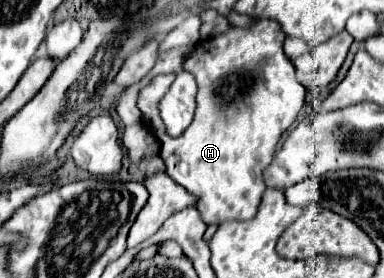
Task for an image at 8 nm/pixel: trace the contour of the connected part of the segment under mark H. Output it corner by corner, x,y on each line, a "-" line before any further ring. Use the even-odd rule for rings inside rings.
257,20
257,26
231,28
227,34
199,42
195,52
183,64
183,70
191,72
197,82
197,110
189,128
177,138
165,132
163,120
159,118
159,100
167,94
175,74
155,76
151,84
145,86
139,94
139,110
143,112
143,120
153,128
161,144
159,156
167,166
167,174
197,198
195,208
199,210
205,224
221,224
225,220
249,220
257,214
261,196
267,188
263,182
263,170
271,164
281,134
295,122
299,110
305,104
305,88
295,80
295,68
291,60
283,54
283,38
283,32
279,34
271,26
271,22
261,24
261,20
-
253,48
259,50
259,56
267,56
261,68
255,64
255,72

